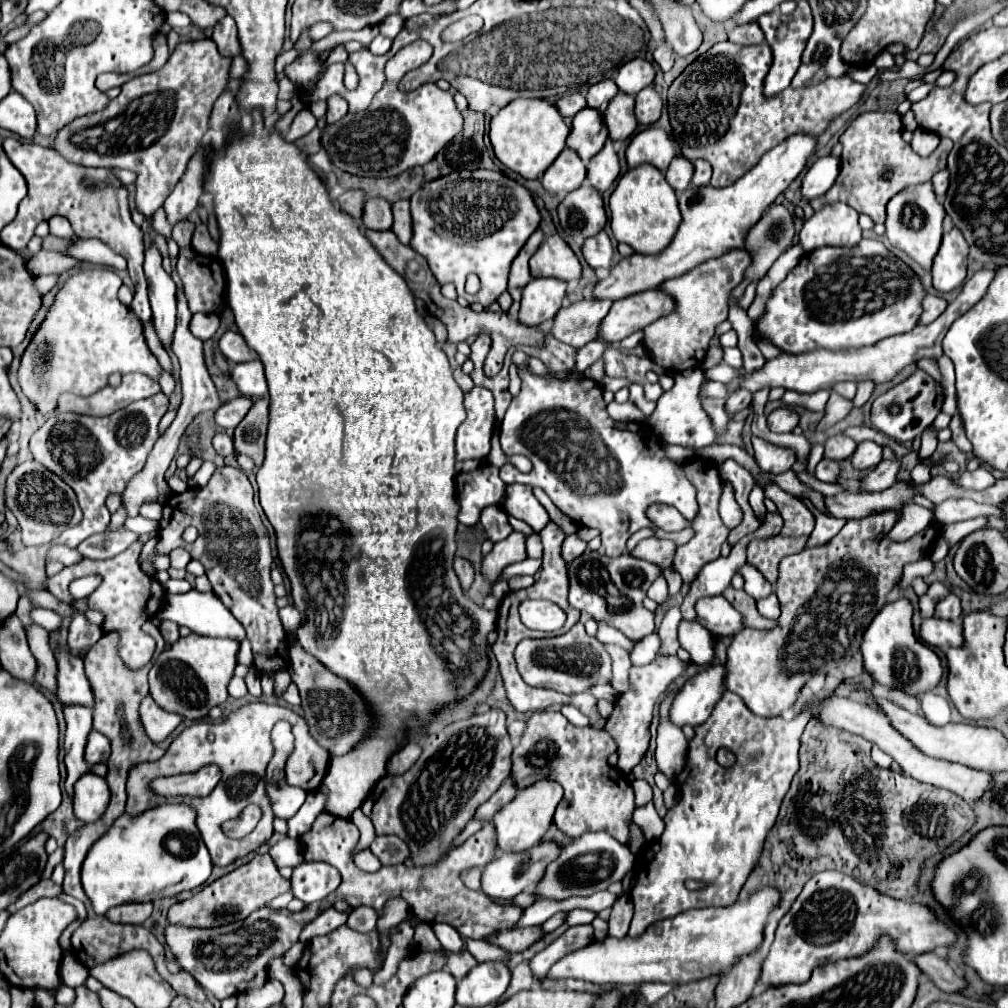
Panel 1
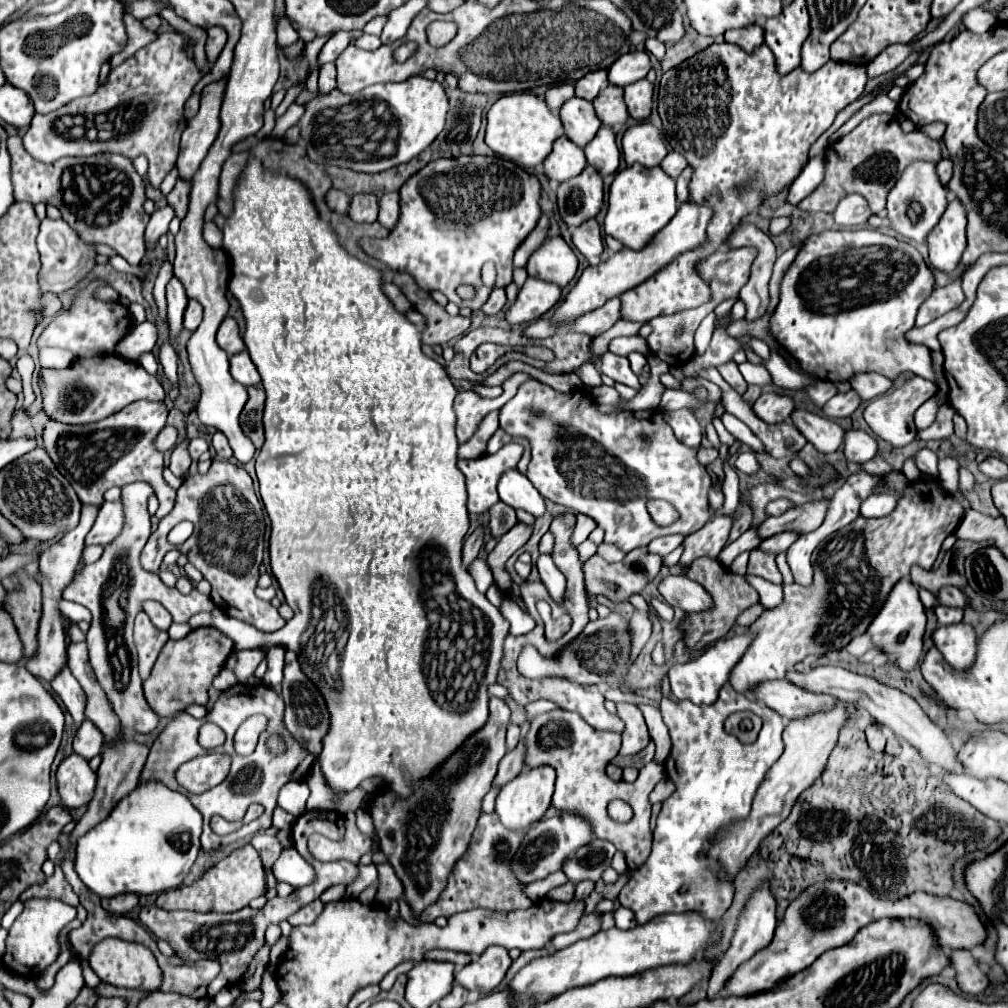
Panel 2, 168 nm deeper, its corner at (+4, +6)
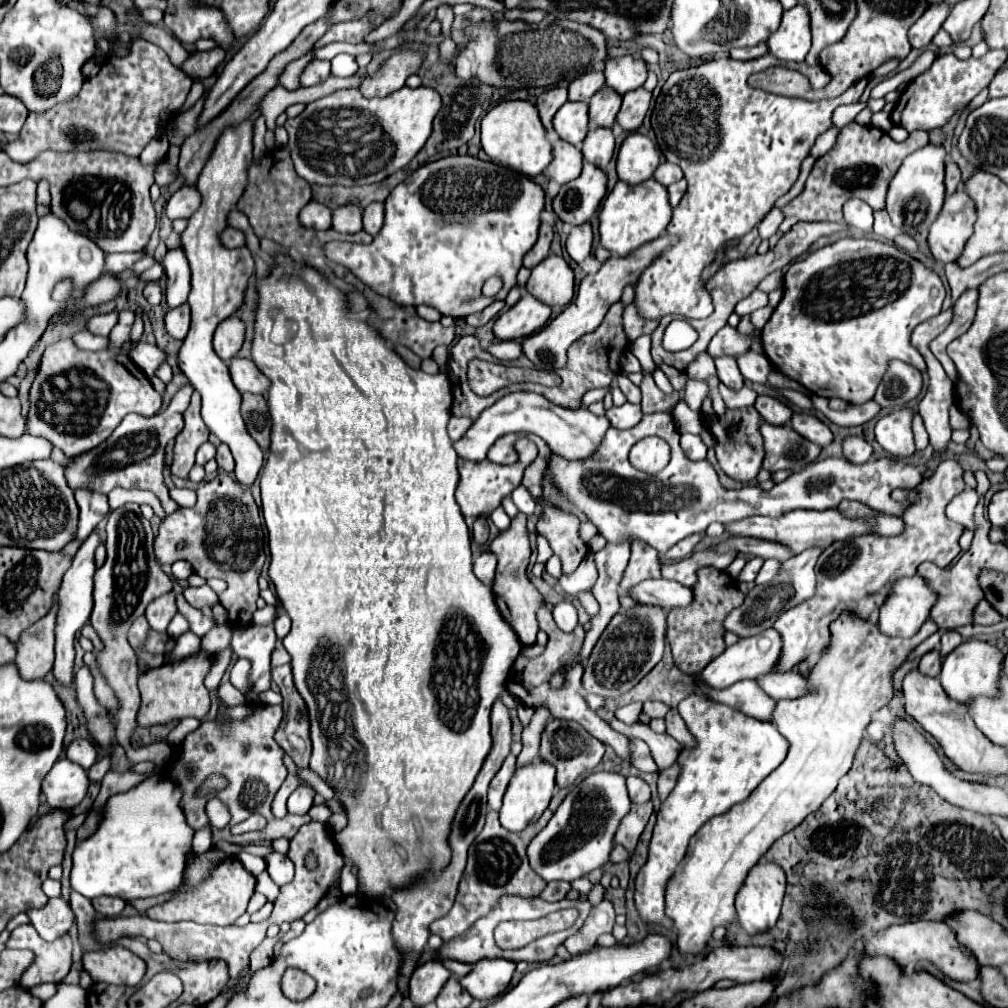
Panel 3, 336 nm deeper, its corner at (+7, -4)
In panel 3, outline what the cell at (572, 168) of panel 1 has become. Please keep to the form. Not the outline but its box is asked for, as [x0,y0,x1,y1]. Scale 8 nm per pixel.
[548,140,582,184]

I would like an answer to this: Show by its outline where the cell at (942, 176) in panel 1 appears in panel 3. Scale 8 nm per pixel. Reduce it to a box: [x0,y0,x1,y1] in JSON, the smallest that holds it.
[946,158,960,194]

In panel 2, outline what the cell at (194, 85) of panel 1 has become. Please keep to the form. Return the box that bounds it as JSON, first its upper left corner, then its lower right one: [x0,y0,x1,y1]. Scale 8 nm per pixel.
[23,32,213,188]

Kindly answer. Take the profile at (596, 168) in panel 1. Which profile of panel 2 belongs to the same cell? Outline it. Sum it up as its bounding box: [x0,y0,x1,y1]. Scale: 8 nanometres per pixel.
[585,128,619,176]

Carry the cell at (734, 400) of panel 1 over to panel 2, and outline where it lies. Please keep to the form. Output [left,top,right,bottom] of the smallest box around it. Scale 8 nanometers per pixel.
[717,360,747,394]

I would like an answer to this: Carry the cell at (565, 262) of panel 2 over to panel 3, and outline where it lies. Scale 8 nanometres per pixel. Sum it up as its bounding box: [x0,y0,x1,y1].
[526,254,574,306]

